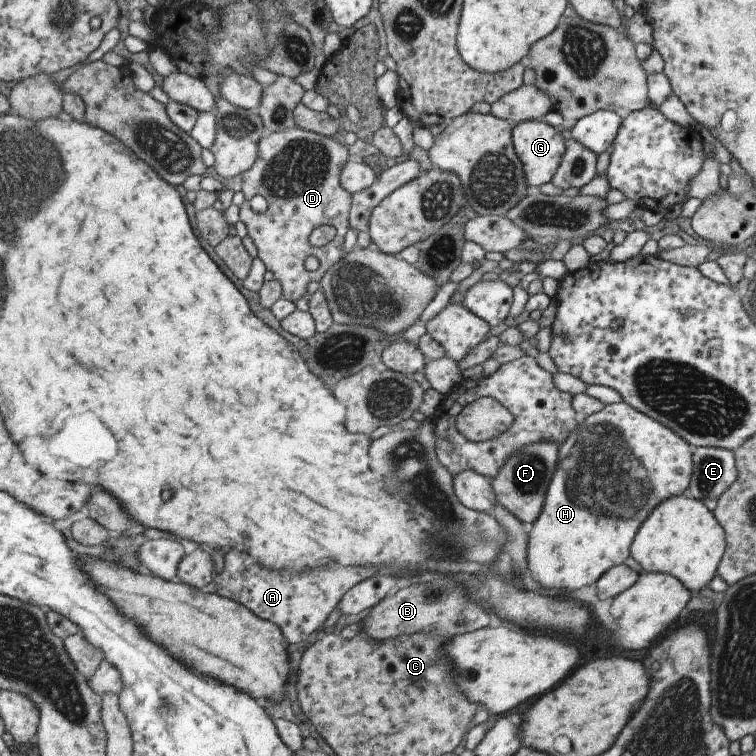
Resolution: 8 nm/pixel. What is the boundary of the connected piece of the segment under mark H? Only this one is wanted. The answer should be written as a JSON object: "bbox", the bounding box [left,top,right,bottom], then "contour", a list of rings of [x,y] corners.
{"bbox":[526,401,691,592],"contour":[[[623,401],[619,403],[609,403],[599,412],[591,414],[579,419],[577,428],[558,445],[558,460],[553,476],[549,480],[543,506],[539,512],[539,516],[531,523],[528,536],[526,540],[526,570],[527,577],[534,583],[534,585],[543,588],[543,590],[556,591],[556,592],[573,592],[582,586],[589,586],[593,584],[603,572],[607,572],[609,568],[623,564],[625,558],[630,556],[630,544],[633,540],[635,531],[638,526],[643,522],[643,519],[655,508],[661,500],[671,498],[671,496],[679,496],[683,494],[683,490],[687,488],[691,478],[691,446],[688,445],[680,436],[665,428],[662,424],[651,420],[648,416],[641,414],[638,410],[631,408],[631,405],[625,404]]]}

